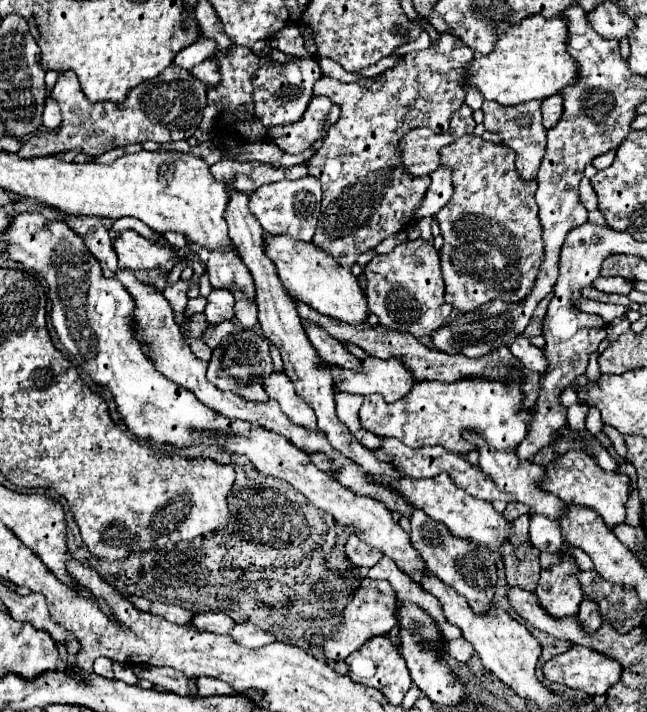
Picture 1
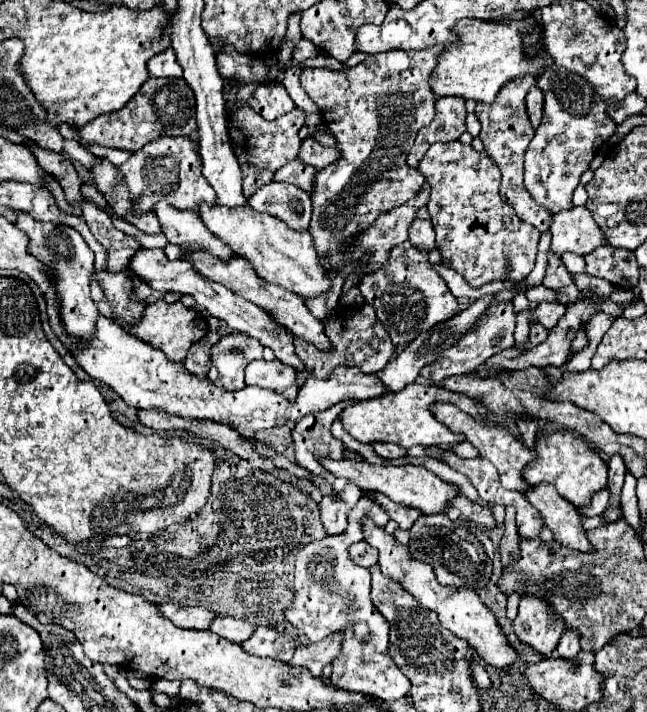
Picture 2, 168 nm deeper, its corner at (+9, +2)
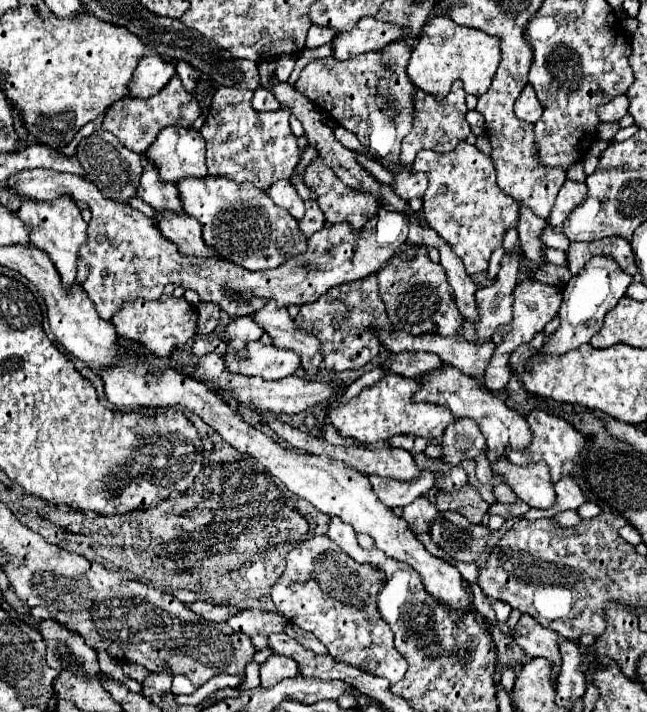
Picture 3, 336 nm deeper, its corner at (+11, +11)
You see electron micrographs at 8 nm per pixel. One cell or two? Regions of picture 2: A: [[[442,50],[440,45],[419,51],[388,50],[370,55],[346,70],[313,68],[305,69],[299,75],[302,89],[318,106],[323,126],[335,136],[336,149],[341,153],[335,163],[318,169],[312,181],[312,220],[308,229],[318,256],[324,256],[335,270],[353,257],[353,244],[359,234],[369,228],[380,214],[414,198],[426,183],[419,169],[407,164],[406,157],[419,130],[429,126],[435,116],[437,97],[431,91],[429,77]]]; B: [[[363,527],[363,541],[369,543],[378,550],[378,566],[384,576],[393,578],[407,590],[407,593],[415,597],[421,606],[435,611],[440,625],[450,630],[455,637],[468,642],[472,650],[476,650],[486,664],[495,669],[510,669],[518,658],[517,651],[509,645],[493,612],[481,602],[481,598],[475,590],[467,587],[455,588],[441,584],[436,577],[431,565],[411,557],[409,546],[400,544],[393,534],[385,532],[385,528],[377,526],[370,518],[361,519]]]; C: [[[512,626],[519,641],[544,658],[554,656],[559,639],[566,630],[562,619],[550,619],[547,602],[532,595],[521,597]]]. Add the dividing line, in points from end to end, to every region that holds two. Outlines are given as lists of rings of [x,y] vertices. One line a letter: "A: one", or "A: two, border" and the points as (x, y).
A: one
B: one
C: one

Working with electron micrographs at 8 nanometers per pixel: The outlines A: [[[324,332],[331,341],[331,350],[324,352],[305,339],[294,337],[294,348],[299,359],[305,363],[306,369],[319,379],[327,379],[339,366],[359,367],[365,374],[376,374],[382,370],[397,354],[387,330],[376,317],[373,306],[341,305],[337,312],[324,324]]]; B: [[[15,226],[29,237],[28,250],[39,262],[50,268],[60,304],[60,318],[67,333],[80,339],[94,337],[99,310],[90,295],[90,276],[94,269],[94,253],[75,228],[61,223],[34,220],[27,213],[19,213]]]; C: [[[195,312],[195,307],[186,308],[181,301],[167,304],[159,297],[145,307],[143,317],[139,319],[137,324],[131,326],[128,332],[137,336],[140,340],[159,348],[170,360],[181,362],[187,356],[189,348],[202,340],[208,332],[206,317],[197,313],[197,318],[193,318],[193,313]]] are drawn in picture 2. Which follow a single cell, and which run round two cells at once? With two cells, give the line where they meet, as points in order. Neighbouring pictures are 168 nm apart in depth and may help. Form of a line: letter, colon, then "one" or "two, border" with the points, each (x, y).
A: one
B: one
C: one

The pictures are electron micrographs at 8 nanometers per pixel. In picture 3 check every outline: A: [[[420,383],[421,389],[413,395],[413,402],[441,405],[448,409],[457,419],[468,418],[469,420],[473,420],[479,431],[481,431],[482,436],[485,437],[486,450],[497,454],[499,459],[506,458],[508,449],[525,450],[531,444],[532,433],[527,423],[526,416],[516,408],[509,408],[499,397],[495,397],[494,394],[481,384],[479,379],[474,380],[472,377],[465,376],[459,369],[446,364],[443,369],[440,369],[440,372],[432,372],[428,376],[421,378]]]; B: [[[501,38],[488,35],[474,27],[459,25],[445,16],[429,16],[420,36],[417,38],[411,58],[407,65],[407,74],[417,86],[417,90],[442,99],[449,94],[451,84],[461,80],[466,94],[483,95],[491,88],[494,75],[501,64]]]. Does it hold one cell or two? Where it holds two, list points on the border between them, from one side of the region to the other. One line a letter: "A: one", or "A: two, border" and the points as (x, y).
A: one
B: one

